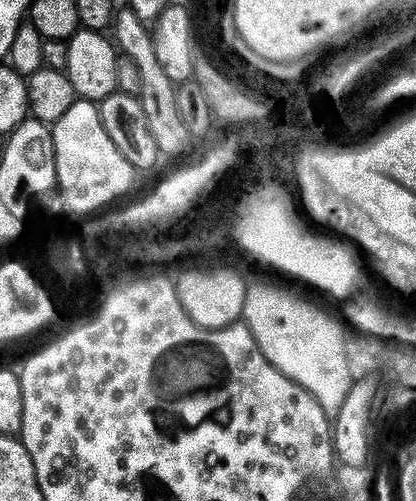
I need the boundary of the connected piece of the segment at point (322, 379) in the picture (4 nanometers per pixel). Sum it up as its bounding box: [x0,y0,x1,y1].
[240,283,351,408]

